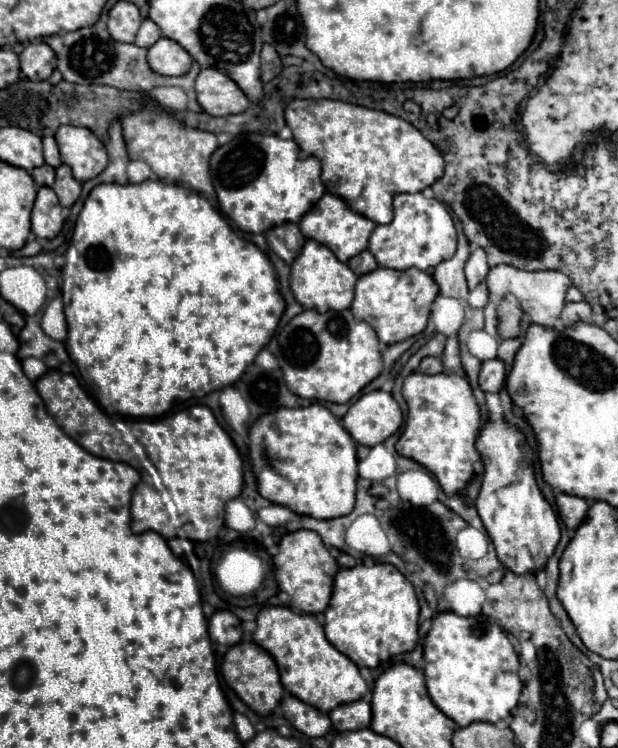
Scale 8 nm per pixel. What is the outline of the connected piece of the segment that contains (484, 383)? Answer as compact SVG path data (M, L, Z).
M498 358L482 362L482 370L480 370L480 388L482 388L482 392L496 394L504 386L504 378L506 378L506 368Z

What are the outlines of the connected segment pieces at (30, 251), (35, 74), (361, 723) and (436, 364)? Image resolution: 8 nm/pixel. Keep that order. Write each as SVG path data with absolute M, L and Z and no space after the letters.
M30 238L22 250L18 250L18 252L12 252L12 254L16 254L16 256L36 256L36 254L40 254L40 252L42 252L42 246L40 246L40 242L38 242L36 238Z
M44 42L28 44L20 54L20 70L28 80L48 80L56 68L56 54Z
M364 700L350 702L350 704L340 704L330 712L330 720L336 732L348 732L348 730L360 730L368 728L372 720L372 710L370 704Z
M424 358L418 370L422 374L442 374L444 372L444 366L442 366L442 360L440 358Z

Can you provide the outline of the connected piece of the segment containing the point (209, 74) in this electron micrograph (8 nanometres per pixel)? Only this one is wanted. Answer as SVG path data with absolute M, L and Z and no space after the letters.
M202 68L196 78L198 104L210 116L240 114L250 106L250 100L238 84L216 68Z

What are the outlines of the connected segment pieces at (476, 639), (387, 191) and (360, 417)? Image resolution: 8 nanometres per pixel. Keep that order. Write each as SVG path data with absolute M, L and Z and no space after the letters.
M440 612L423 641L426 660L426 688L432 702L458 726L484 720L496 724L516 708L522 682L518 678L518 654L508 634L488 616L464 618L454 612Z
M292 100L286 108L286 124L294 134L300 156L316 156L322 162L322 180L328 192L340 196L352 212L368 216L376 224L392 220L392 198L400 192L422 192L444 174L444 158L418 128L406 120L340 100Z
M374 390L360 396L342 418L342 426L362 446L376 446L396 434L402 426L402 410L392 394Z

